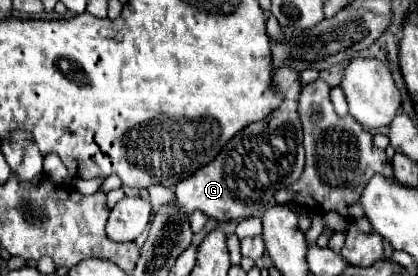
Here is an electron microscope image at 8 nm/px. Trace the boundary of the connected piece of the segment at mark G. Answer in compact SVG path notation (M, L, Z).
M280 66L274 72L274 86L280 94L284 94L280 108L276 108L266 120L246 126L212 162L176 184L174 194L186 212L200 210L208 218L222 222L260 216L264 210L276 204L274 194L278 190L294 184L294 180L300 178L304 170L302 122L298 114L298 96L302 90L300 72L292 66Z

